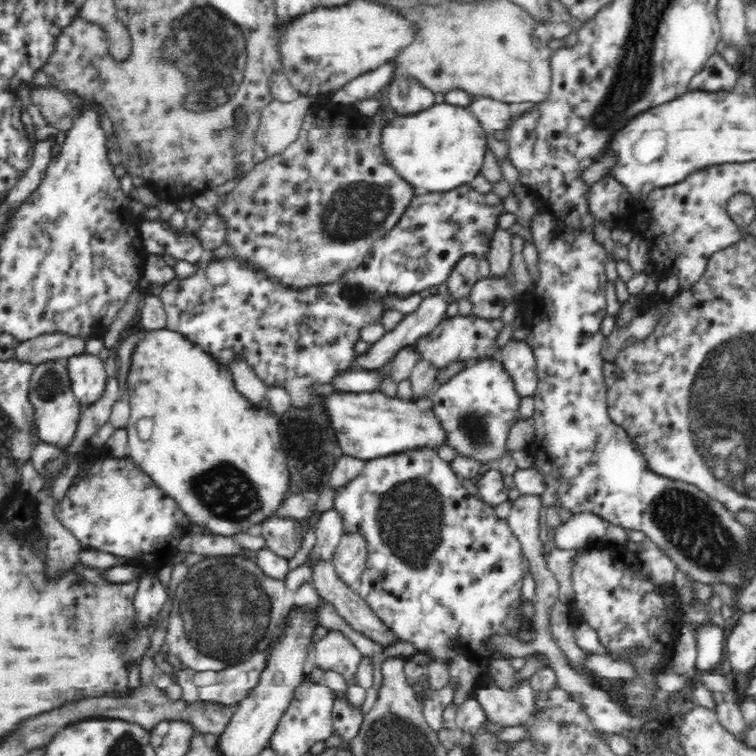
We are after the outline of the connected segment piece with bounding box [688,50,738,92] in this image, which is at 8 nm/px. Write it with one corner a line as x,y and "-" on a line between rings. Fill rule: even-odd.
714,53
708,58
702,68
690,78
688,87
690,90
702,88
706,92
714,92
724,88
724,90
732,90
738,80
738,72
732,70
732,65
728,65
722,57
723,53

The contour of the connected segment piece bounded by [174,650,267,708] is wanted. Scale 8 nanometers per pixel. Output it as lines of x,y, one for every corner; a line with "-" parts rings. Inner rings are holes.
267,650
249,656
244,662
221,671
196,672
186,667
174,667
175,680
183,690
182,698
186,700
218,703
234,708
239,702
248,698
250,691
258,684
266,656

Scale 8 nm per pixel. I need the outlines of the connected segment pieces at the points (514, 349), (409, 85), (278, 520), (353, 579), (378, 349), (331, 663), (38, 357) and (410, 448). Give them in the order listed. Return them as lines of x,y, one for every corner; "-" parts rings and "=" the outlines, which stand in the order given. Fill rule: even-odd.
512,337
501,350
503,369
510,376
518,395
534,395
538,385
538,370
534,348
527,340
=
392,80
388,91
389,106
397,114
406,115
434,106
434,93
410,80
=
273,515
254,524
251,530
260,535
270,550
289,560
300,549
302,541
299,528
294,523
295,521
=
343,534
340,546
331,561
334,563
338,578
344,585
355,590
362,573
366,570
366,547
362,537
348,537
=
439,293
422,299
418,310
404,316
397,326
385,333
378,341
370,344
368,350
364,354
354,356
354,363
346,370
373,370
380,369
389,363
391,358
395,358
396,354
404,347
413,346
422,335
428,334
434,327
437,327
444,319
447,318
446,310
448,310
448,302
446,298
=
329,631
322,640
318,640
314,648
314,662
316,666
320,670
324,670
324,672
330,672
330,670
338,672
344,678
347,686
356,686
359,666
364,657
340,631
=
49,334
32,341
17,342
12,360
33,368
39,363
60,358
70,359
85,354
85,342
74,337
=
378,392
336,393
325,398
325,410
330,426
344,454
352,454
362,460
381,459
393,454
432,452
449,444
453,432
446,431
431,405
419,400
400,400

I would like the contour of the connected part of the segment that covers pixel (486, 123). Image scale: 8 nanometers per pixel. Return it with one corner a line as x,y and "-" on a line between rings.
474,98
470,110
480,121
481,127
487,131
510,129
516,120
510,104
505,102

